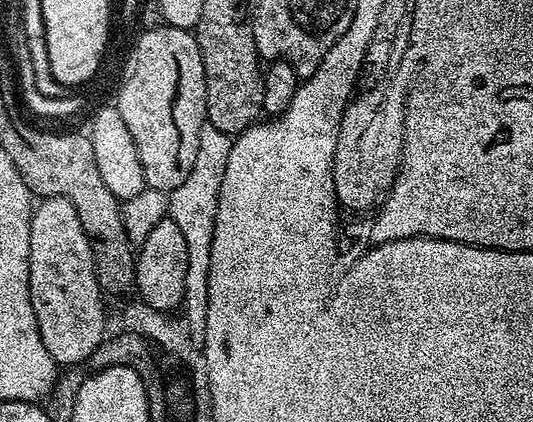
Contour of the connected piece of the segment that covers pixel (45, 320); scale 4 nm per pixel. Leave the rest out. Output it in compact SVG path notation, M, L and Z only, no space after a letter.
M40 198L35 203L30 224L30 256L28 257L28 283L30 284L30 304L38 320L38 332L46 352L61 367L76 366L84 362L95 350L101 349L102 316L106 306L100 297L100 282L96 279L96 265L92 259L92 249L88 243L88 233L78 220L78 212L69 198Z

